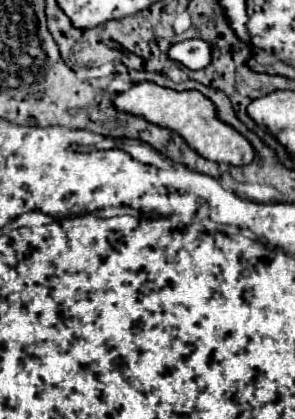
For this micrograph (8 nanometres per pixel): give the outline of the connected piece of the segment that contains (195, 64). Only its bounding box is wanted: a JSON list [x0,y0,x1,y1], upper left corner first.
[167,38,211,70]

